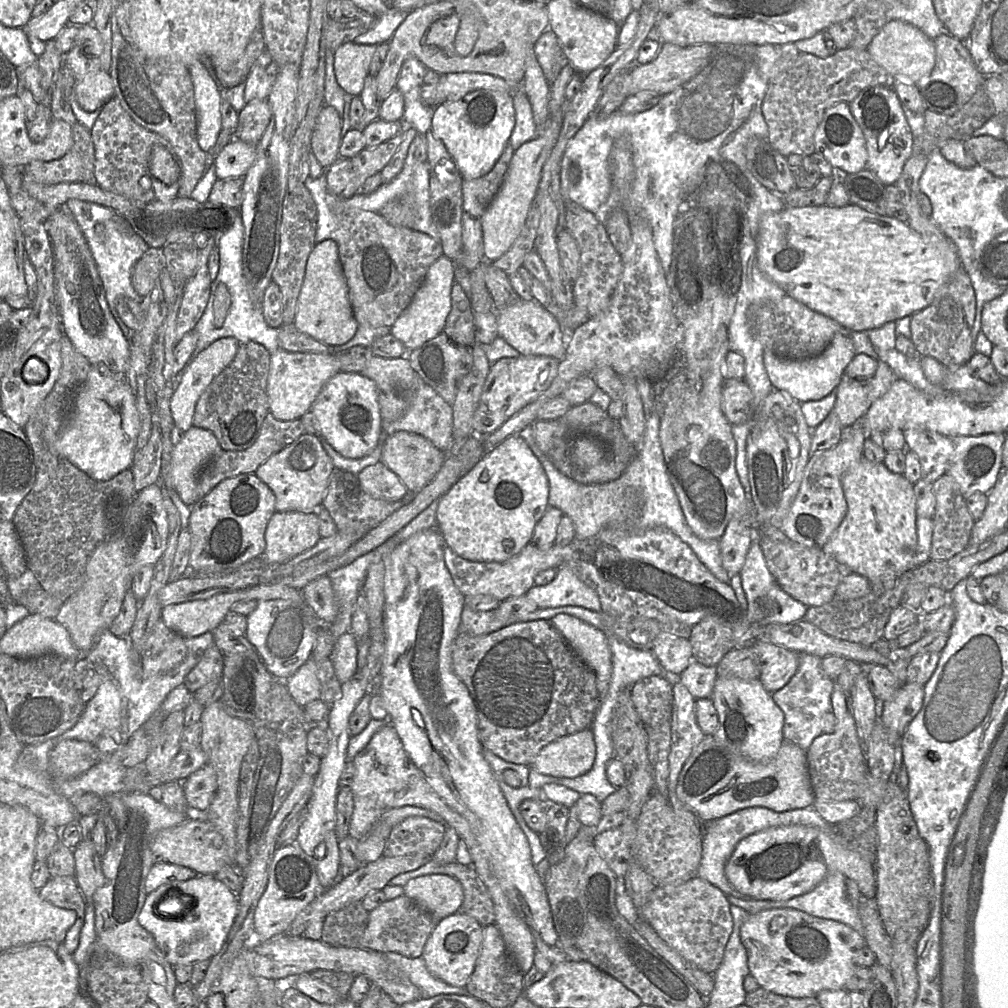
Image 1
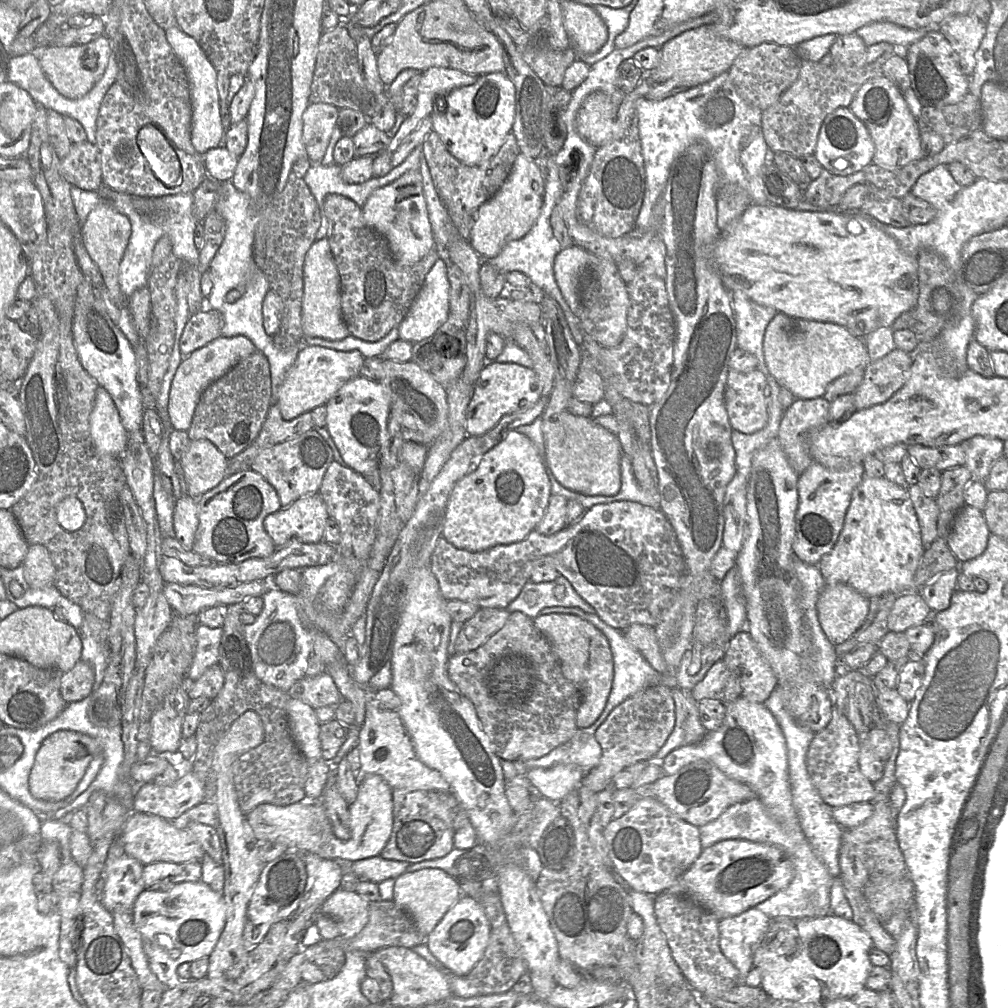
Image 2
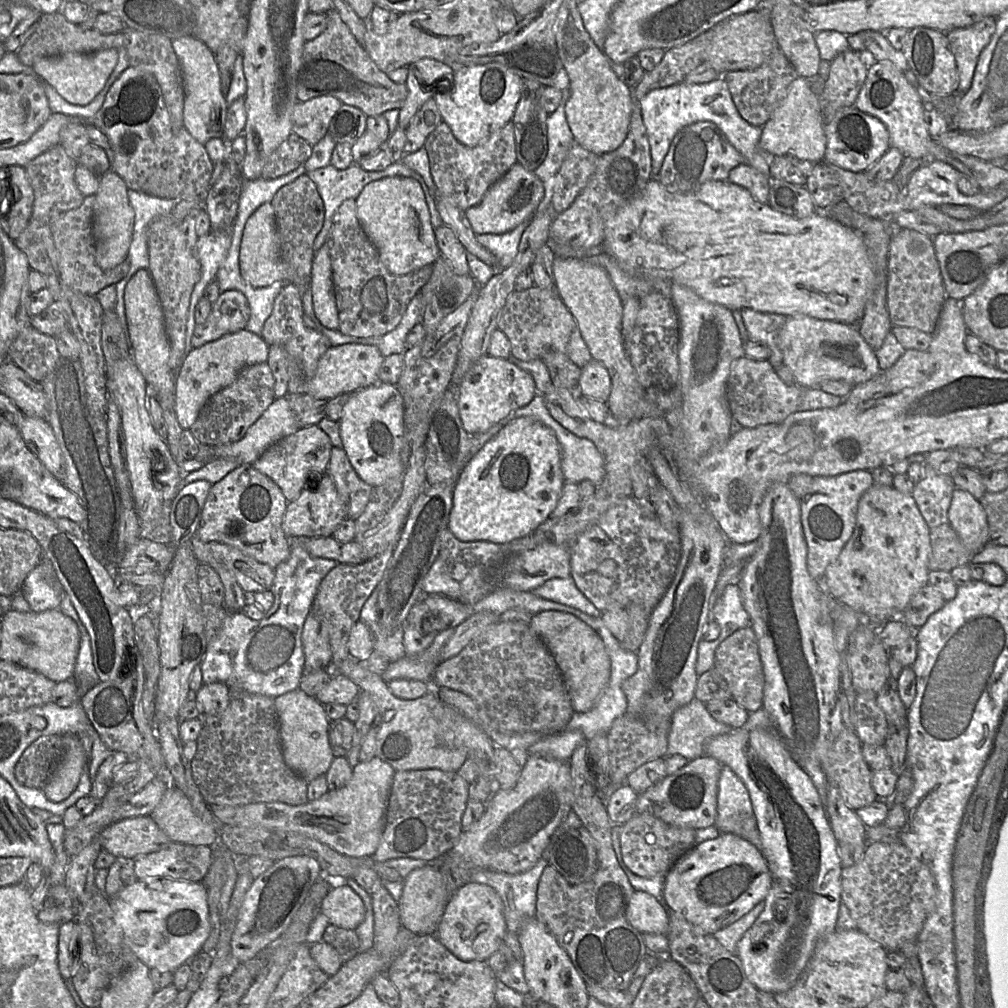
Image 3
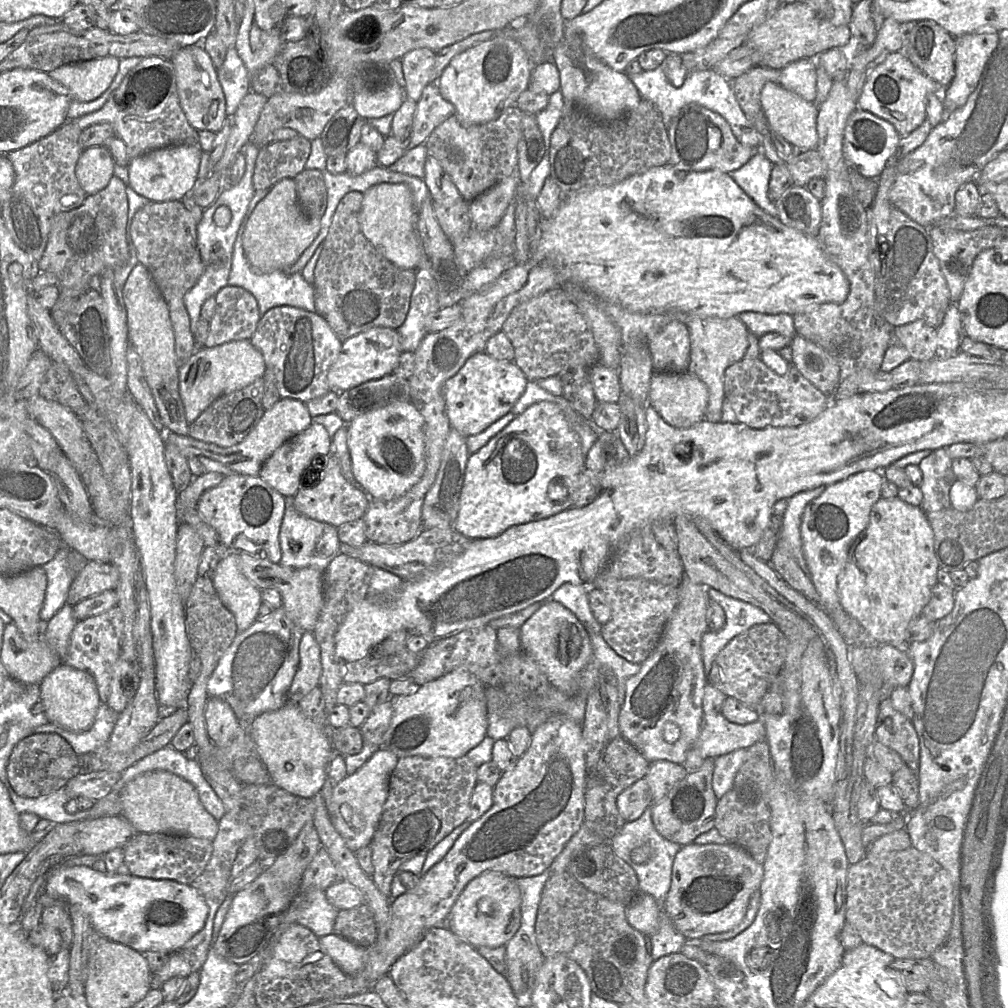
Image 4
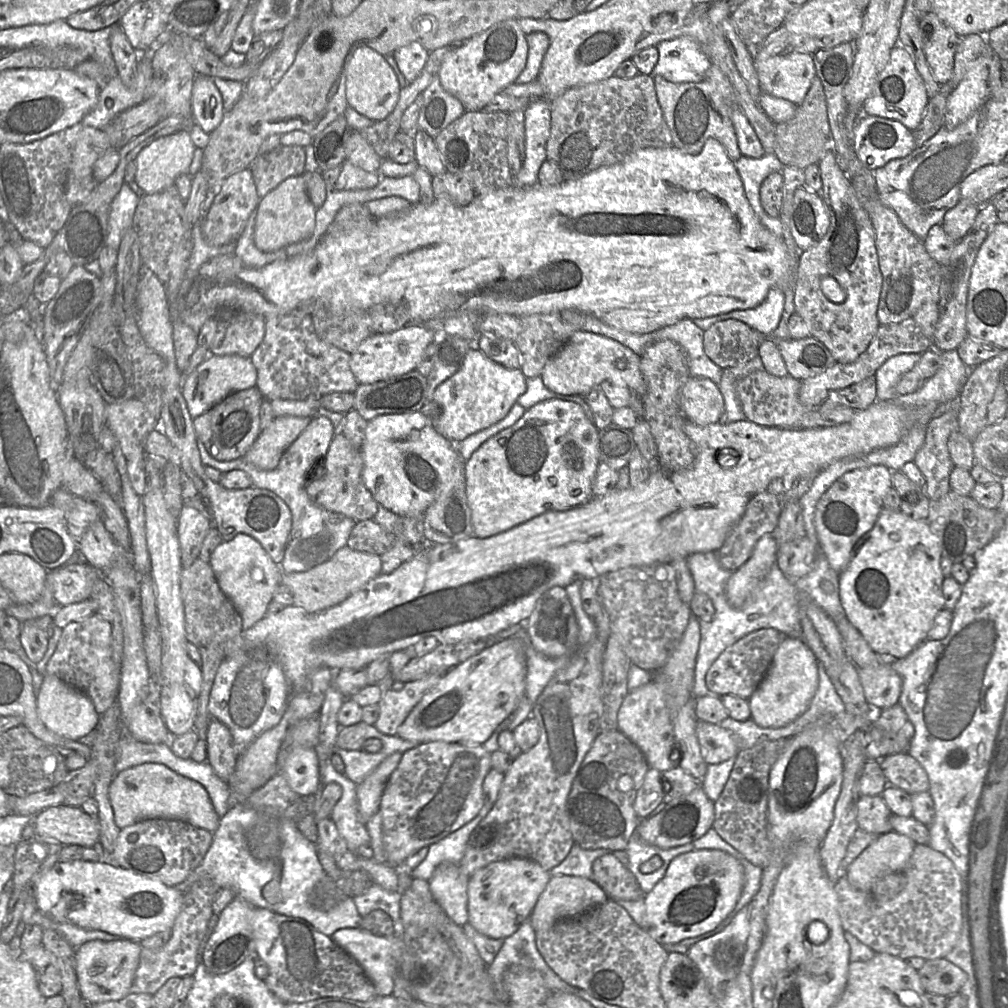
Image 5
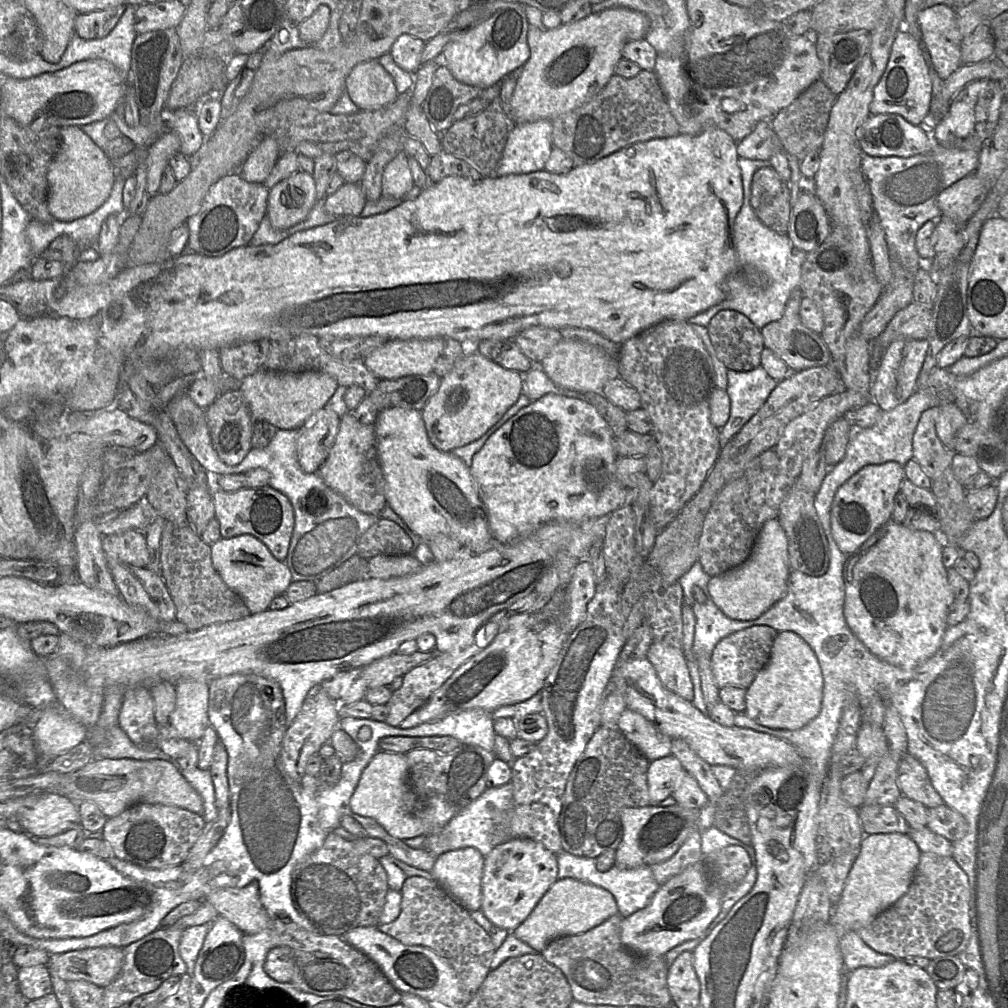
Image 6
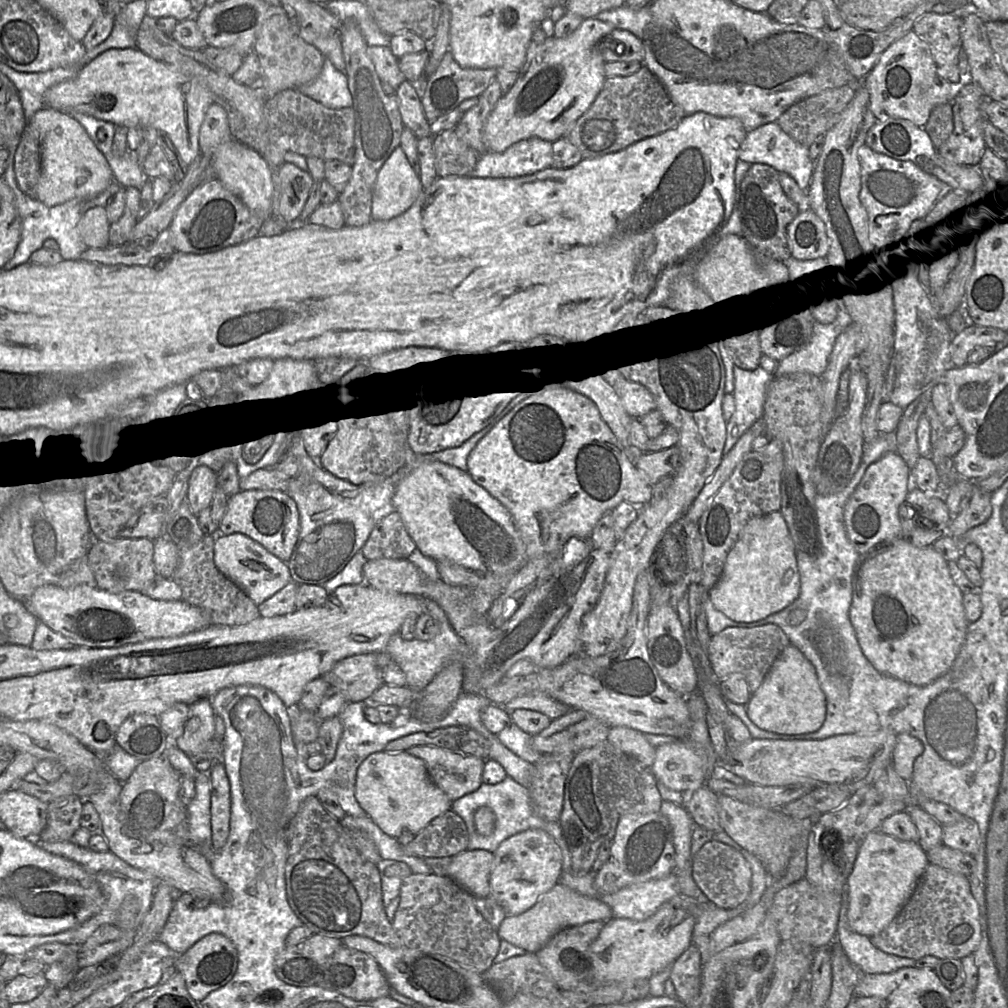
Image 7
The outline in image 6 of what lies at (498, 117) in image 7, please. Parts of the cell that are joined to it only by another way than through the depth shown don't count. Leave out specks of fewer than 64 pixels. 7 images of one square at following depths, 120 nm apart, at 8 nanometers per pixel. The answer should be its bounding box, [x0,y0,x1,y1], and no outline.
[510,7,649,125]

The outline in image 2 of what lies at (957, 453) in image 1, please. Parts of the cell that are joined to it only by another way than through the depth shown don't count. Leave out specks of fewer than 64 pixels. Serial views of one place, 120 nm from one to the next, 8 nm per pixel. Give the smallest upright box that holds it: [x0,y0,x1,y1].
[960,436,1005,482]

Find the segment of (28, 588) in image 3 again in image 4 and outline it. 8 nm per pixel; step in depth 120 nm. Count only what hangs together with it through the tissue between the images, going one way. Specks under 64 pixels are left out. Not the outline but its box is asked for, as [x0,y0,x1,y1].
[39,546,73,622]

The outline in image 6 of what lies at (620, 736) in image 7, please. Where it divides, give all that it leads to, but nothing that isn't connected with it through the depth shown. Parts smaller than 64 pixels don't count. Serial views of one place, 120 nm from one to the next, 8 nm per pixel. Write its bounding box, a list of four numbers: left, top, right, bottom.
[617,708,673,762]

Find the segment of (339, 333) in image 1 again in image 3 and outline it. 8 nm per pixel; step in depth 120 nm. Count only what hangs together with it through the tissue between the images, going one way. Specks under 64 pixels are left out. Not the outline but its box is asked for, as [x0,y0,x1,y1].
[311,245,339,330]

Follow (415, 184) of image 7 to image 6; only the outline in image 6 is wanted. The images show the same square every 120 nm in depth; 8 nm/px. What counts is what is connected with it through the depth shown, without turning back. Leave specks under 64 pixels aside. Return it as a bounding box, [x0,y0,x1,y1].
[382,151,414,199]

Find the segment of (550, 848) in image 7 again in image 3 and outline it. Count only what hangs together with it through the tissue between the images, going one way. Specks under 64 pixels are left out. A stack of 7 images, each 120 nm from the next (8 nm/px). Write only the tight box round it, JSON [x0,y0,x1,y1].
[435,883,507,961]

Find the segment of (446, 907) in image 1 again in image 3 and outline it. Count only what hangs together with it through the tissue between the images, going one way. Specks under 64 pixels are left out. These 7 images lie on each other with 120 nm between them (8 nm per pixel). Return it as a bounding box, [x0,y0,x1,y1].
[398,865,450,935]

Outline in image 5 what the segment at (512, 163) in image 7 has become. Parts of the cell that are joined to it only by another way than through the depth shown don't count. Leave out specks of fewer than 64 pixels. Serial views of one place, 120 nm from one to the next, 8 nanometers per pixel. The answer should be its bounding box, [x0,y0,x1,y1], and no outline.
[513,98,551,187]

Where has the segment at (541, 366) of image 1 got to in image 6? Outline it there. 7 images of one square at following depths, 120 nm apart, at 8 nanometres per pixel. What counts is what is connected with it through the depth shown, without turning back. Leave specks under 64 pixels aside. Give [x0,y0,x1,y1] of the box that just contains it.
[421,352,524,452]

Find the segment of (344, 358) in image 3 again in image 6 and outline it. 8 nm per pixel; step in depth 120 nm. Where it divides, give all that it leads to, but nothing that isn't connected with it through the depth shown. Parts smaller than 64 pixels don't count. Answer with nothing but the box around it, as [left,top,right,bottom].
[364,339,445,379]

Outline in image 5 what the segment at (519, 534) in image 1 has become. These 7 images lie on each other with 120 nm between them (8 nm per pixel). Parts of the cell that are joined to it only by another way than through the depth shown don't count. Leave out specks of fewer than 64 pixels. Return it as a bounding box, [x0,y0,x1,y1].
[465,399,600,537]

